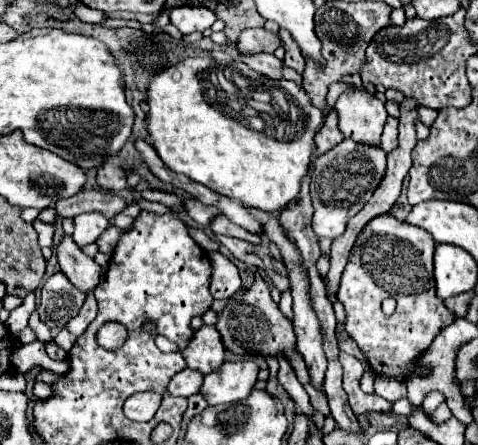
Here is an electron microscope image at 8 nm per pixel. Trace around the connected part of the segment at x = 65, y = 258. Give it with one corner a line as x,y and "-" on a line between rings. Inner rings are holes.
61,234
61,238
55,244
57,260
61,266
61,272
83,292
95,288
101,280
101,268
99,264
89,258
69,234

